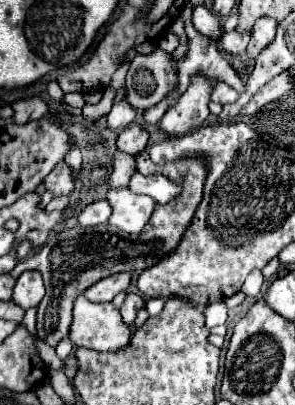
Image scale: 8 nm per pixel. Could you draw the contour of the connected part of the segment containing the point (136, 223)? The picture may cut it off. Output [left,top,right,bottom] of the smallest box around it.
[107,188,155,234]

